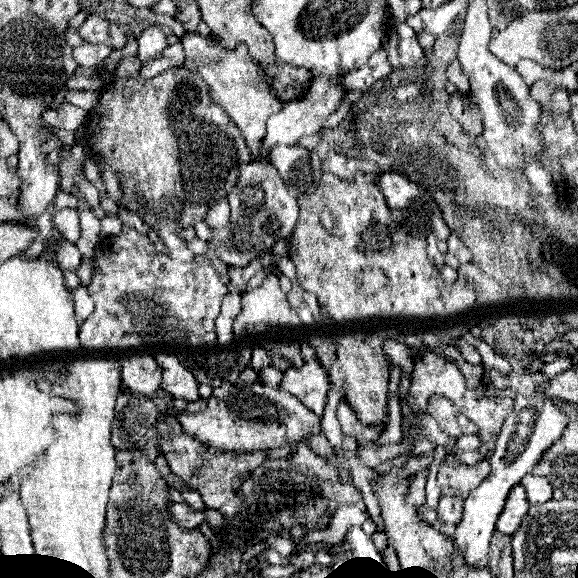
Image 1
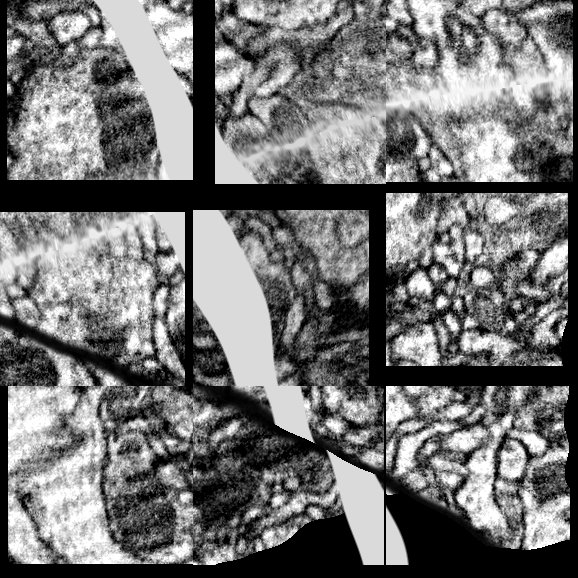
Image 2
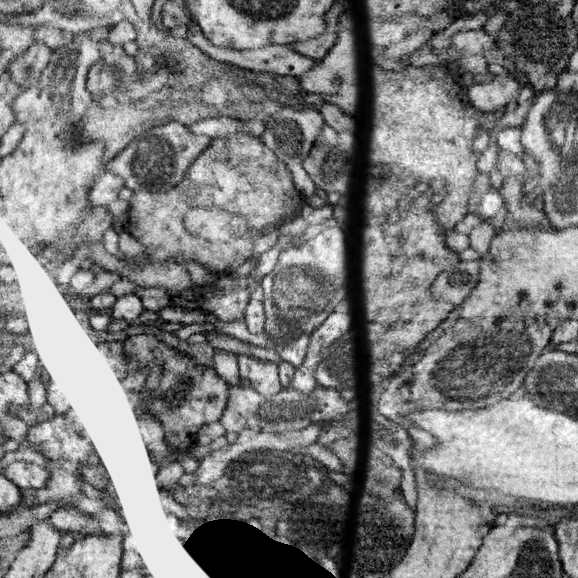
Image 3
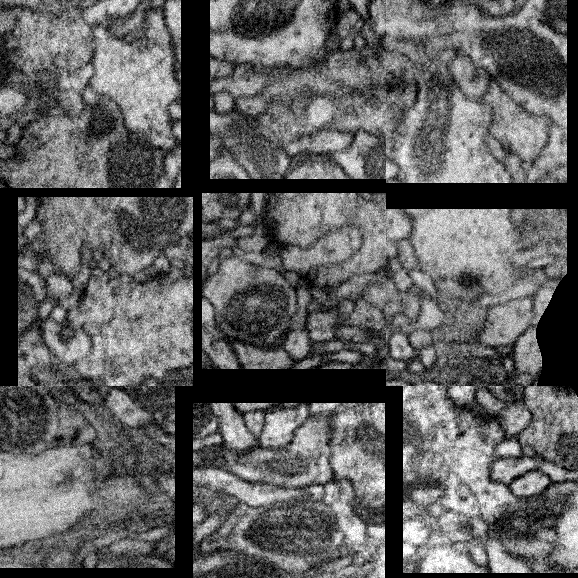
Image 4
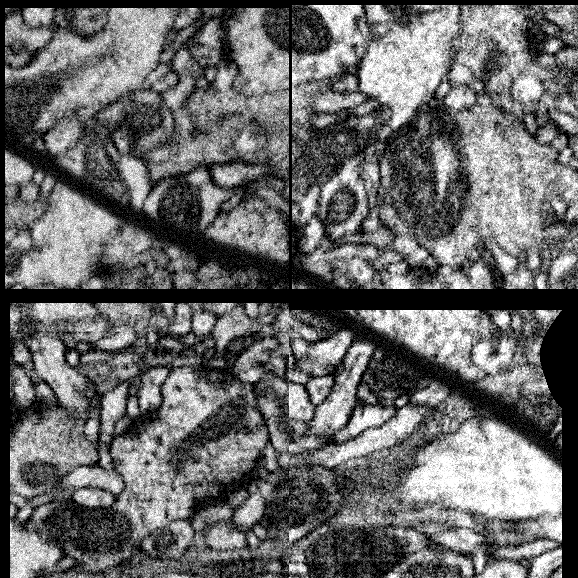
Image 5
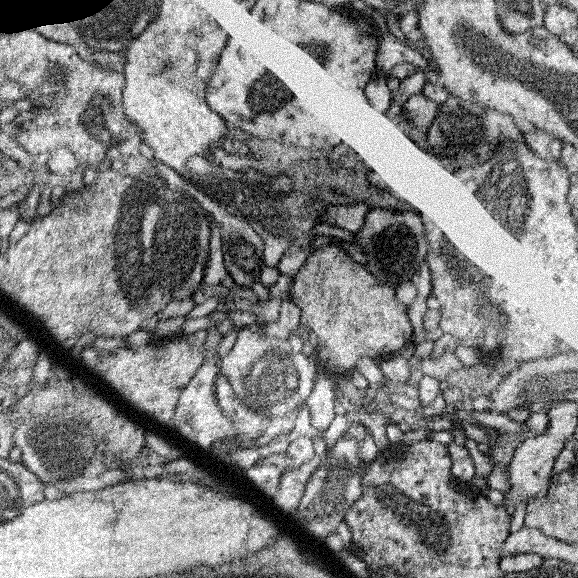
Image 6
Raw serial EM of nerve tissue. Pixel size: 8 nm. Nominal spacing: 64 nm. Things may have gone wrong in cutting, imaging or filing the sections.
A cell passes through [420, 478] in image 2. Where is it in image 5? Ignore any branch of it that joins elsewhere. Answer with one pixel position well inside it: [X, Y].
[220, 536]

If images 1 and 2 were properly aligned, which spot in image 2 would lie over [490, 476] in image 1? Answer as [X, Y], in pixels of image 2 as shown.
[481, 436]

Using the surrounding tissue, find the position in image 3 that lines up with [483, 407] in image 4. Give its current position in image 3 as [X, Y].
[35, 412]

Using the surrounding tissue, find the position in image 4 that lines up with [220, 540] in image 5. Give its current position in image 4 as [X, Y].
[407, 536]

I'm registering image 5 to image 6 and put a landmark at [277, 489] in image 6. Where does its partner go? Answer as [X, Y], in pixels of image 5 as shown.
[305, 399]

